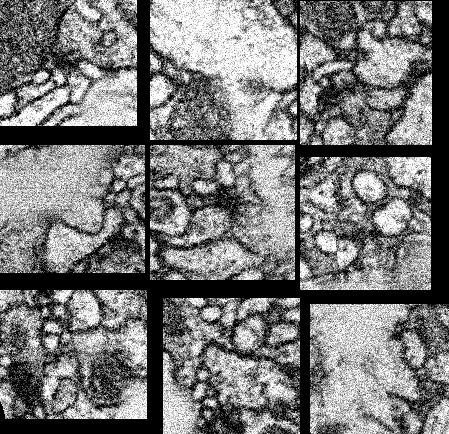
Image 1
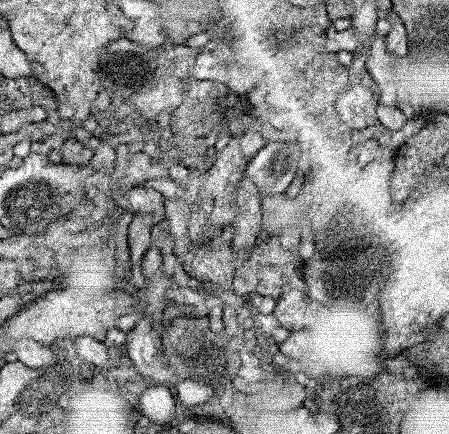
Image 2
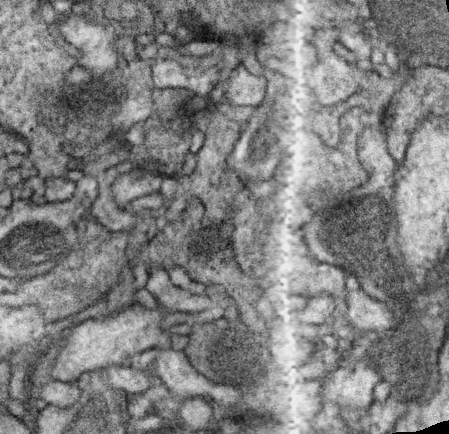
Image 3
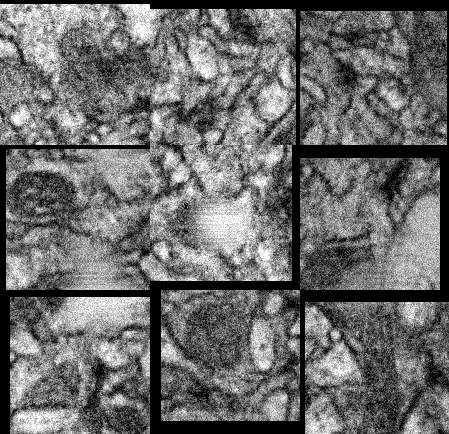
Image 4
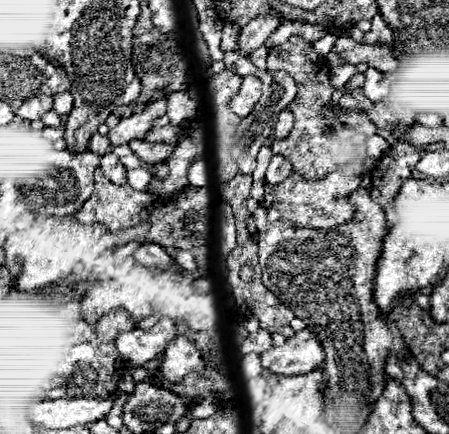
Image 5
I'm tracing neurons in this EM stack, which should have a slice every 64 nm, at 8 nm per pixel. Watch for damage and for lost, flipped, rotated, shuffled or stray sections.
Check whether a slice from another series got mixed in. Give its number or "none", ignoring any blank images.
none

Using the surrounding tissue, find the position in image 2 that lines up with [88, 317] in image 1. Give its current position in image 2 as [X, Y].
[186, 66]

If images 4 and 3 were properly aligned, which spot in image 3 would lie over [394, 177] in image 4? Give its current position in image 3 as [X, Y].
[386, 116]

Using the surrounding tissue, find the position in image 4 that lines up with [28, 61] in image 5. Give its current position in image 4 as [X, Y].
[17, 70]

